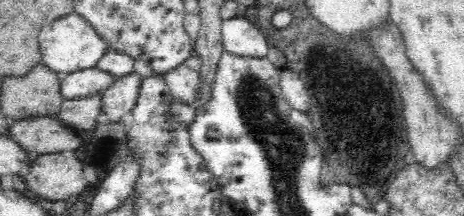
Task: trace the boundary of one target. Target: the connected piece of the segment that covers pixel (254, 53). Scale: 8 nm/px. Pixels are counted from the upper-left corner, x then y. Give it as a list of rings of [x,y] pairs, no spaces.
[[[245,16],[222,20],[221,36],[224,50],[233,56],[263,60],[269,52],[264,33]]]

